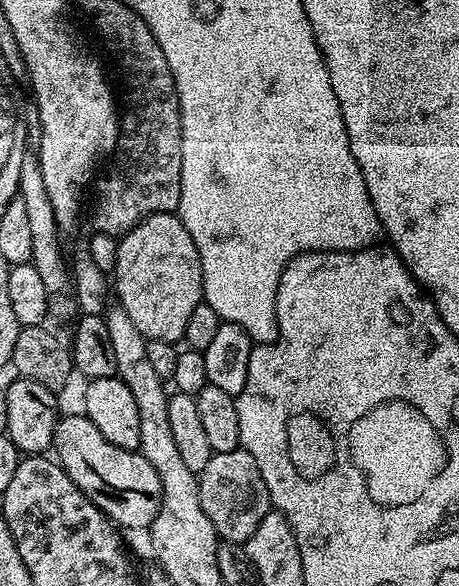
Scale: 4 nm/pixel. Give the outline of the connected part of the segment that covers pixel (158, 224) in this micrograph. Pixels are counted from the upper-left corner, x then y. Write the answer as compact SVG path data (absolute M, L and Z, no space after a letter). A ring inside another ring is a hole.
M159 212L148 216L119 237L114 279L114 292L116 288L116 296L120 299L117 300L119 307L124 308L126 314L130 314L130 322L138 326L145 341L161 340L171 344L183 341L186 321L190 319L190 314L194 314L194 306L198 306L204 299L204 283L198 246L194 246L194 238L190 238L179 215Z

